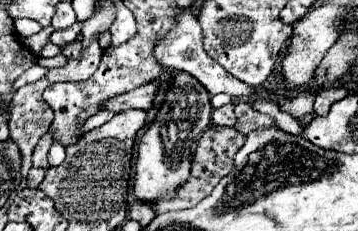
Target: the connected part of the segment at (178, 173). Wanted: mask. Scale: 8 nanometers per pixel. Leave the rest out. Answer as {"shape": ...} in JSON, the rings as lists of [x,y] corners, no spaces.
{"shape":[[[177,72],[165,102],[159,108],[155,122],[145,130],[139,142],[137,174],[135,174],[135,198],[137,202],[155,204],[163,196],[173,196],[191,172],[191,146],[201,132],[211,124],[211,96],[207,90],[185,72]]]}

